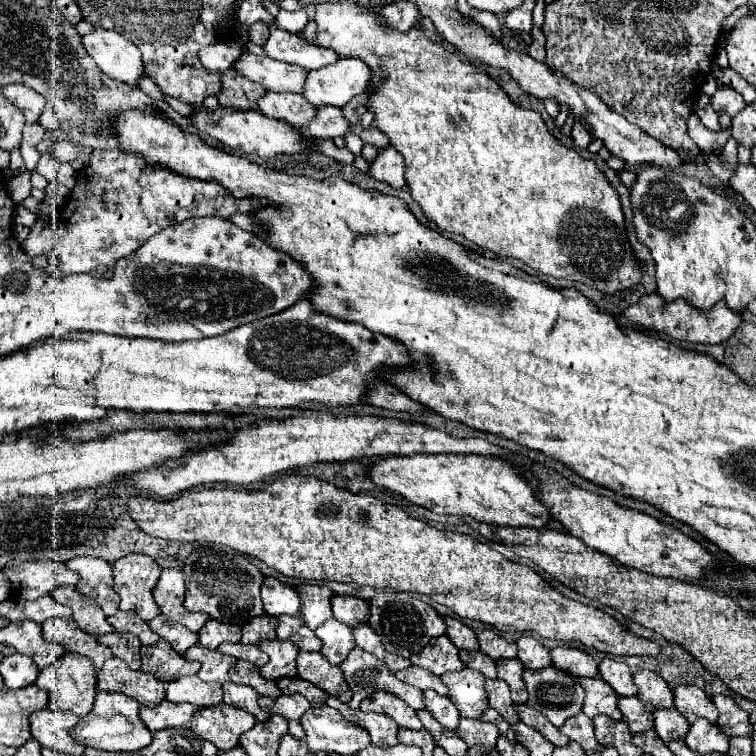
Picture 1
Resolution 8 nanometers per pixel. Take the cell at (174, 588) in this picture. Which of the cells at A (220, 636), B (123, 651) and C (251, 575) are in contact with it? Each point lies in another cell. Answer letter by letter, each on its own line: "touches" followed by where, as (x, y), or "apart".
A: touches (203, 625)
B: apart
C: touches (183, 599)

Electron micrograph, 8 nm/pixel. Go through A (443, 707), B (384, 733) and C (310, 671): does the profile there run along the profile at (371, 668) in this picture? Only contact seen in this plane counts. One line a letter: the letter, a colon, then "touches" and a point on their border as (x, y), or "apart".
A: touches (422, 699)
B: touches (352, 708)
C: touches (346, 683)

